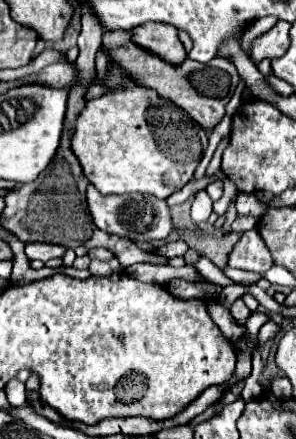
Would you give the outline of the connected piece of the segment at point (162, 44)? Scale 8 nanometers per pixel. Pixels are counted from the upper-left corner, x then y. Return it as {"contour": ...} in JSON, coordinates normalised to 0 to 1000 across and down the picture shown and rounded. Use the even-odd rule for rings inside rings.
{"contour":[[[493,52],[446,71],[446,93],[568,144],[615,144],[628,134],[628,116],[615,93],[601,89],[601,66],[554,52]]]}

